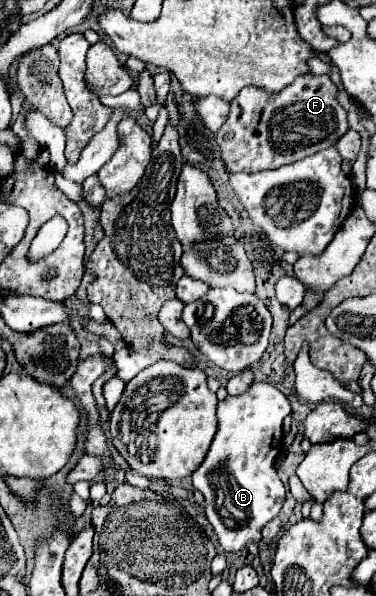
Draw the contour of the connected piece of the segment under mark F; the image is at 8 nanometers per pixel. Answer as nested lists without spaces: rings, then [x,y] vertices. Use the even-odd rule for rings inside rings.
[[[301,75],[293,85],[279,93],[267,93],[259,87],[245,87],[233,101],[227,123],[217,133],[217,145],[221,147],[223,161],[231,173],[259,173],[267,169],[279,169],[281,165],[299,161],[307,155],[333,147],[341,135],[349,129],[347,111],[337,101],[337,87],[327,75]]]

